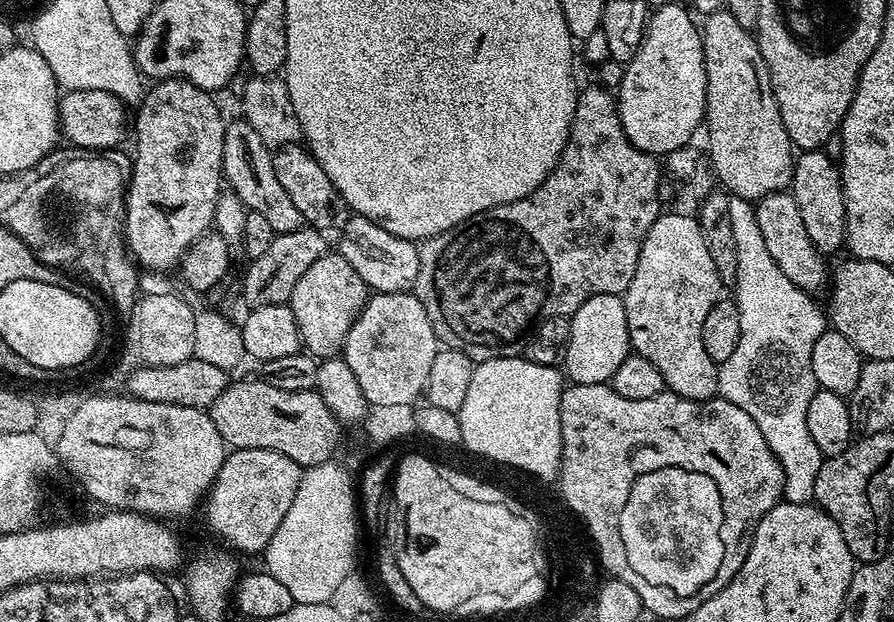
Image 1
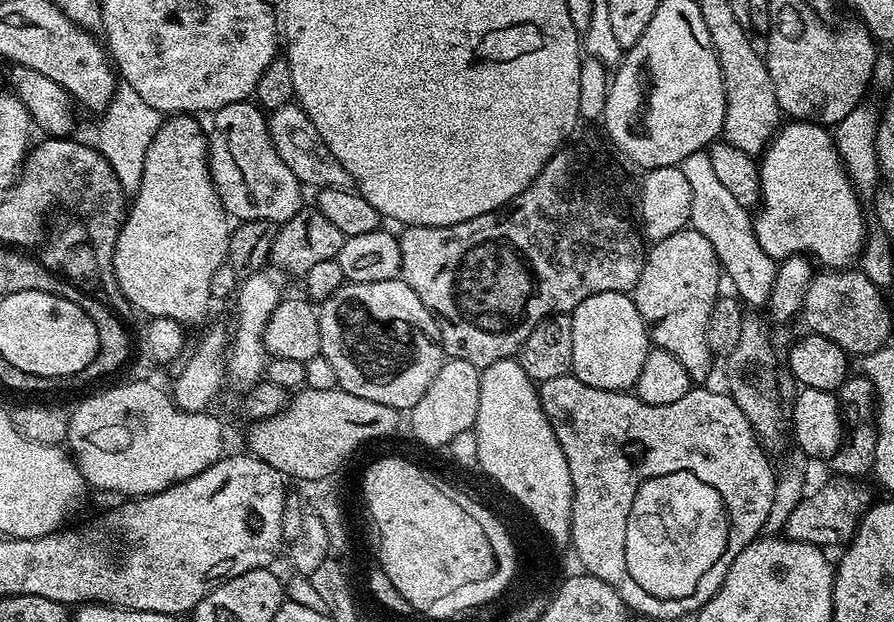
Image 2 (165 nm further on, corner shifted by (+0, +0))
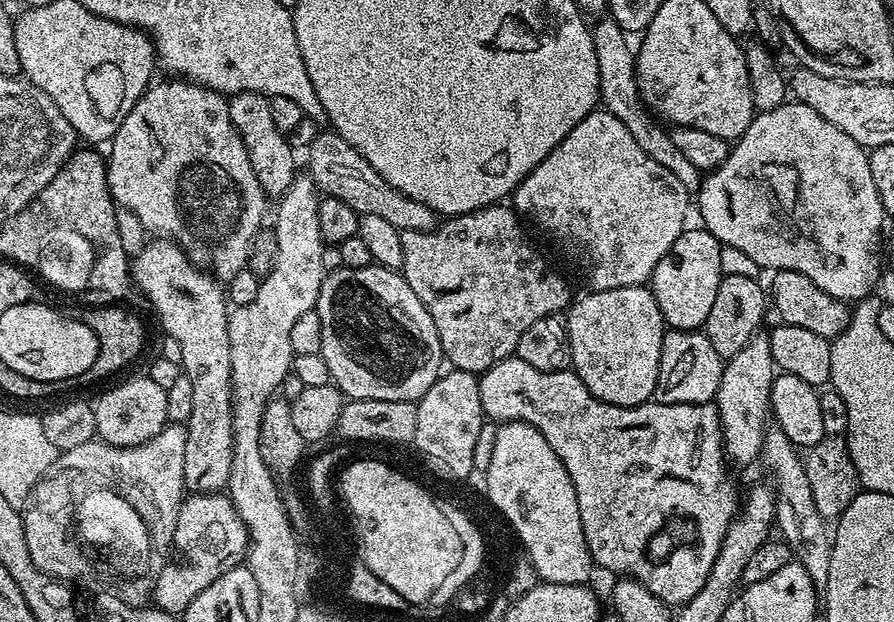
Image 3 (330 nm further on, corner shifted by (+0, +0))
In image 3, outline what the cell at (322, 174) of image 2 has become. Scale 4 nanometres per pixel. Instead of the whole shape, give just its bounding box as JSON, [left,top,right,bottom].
[307,130,438,232]

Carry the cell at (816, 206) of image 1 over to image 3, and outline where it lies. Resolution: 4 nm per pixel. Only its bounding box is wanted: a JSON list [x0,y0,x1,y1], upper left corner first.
[714,331,774,464]

